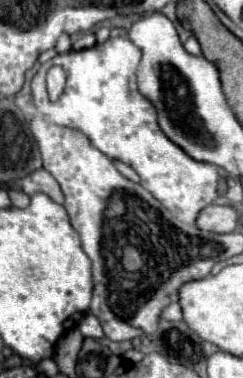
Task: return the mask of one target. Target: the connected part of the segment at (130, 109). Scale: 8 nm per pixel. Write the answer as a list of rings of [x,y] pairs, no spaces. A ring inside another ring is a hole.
[[[123,36],[109,38],[105,44],[95,44],[87,50],[59,54],[41,64],[39,72],[33,76],[33,104],[51,124],[83,132],[105,156],[129,164],[141,176],[141,184],[149,188],[165,208],[169,208],[181,222],[193,224],[199,210],[217,198],[219,172],[213,164],[193,160],[159,128],[155,106],[137,88],[135,72],[139,58],[141,50]],[[55,64],[67,72],[67,90],[63,92],[61,102],[51,102],[45,86],[45,74]]]

